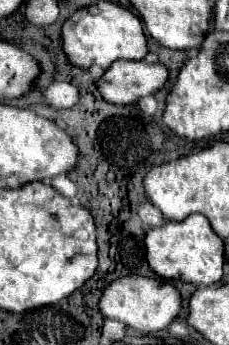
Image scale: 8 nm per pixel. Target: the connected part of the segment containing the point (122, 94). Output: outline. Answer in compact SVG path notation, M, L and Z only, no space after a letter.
M116 61L100 79L98 89L104 101L114 105L132 105L140 97L160 91L168 83L170 71L162 63Z

